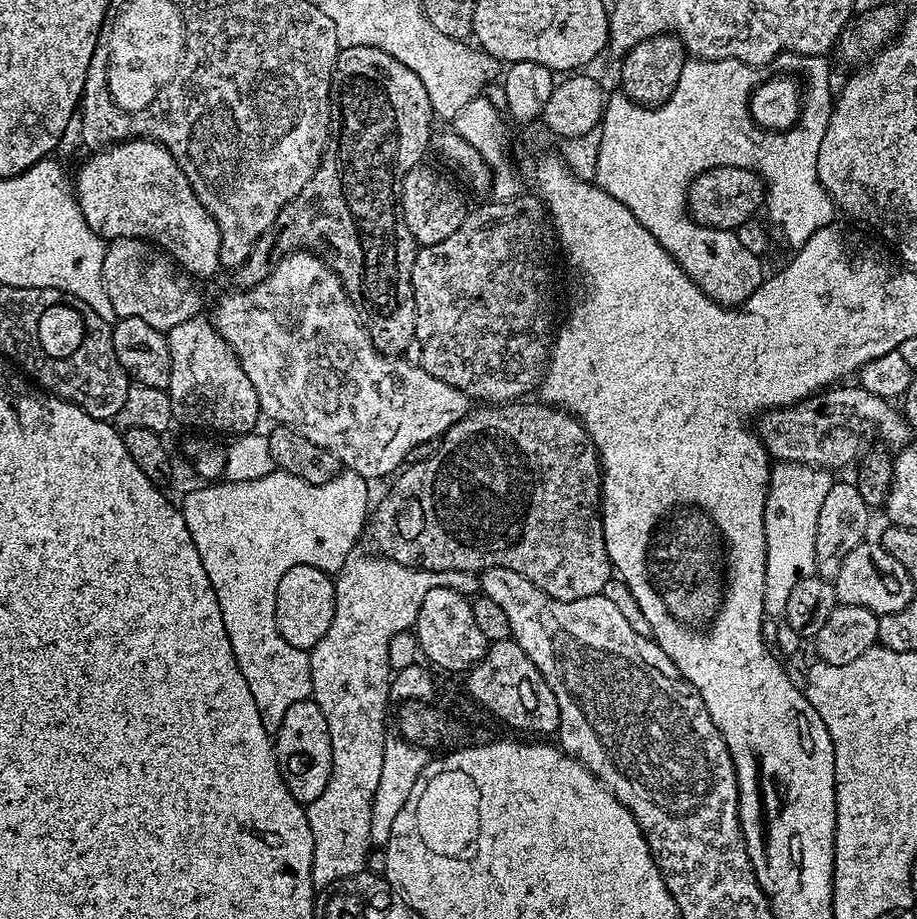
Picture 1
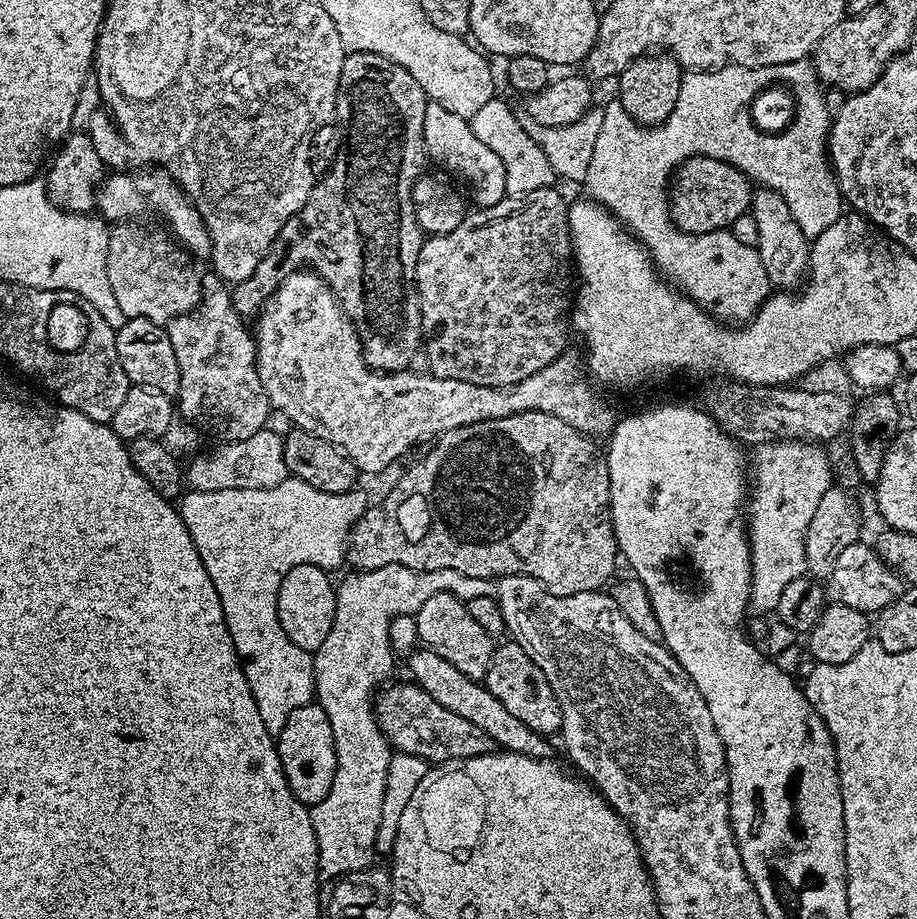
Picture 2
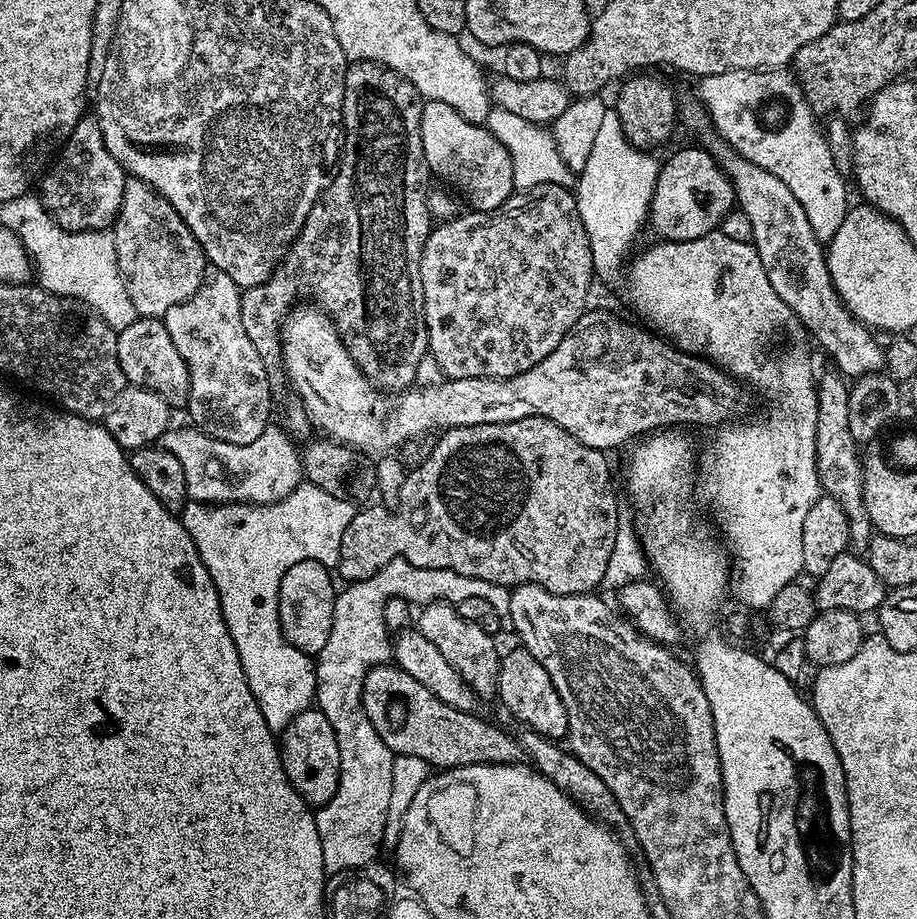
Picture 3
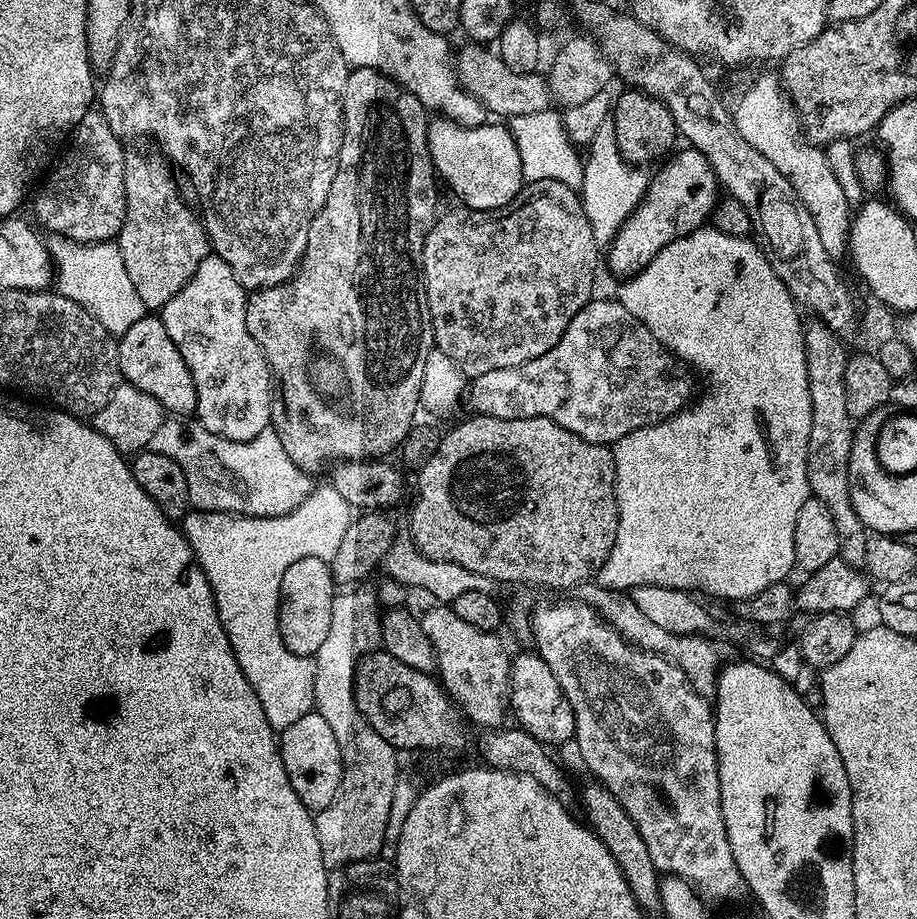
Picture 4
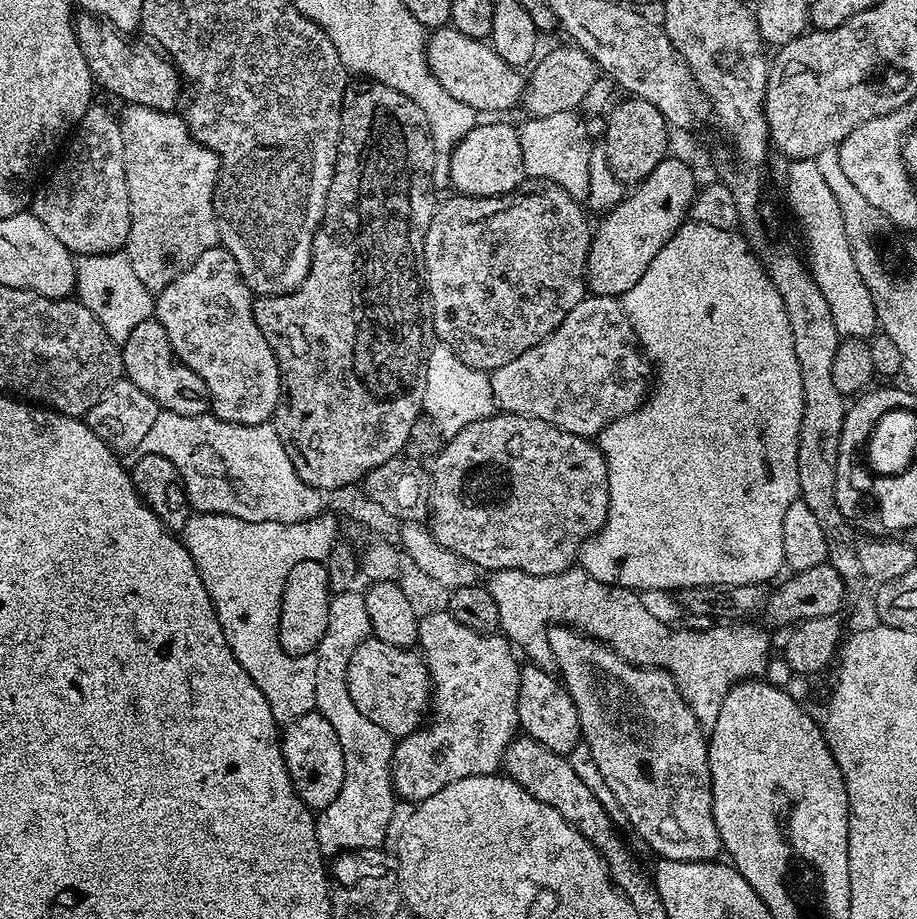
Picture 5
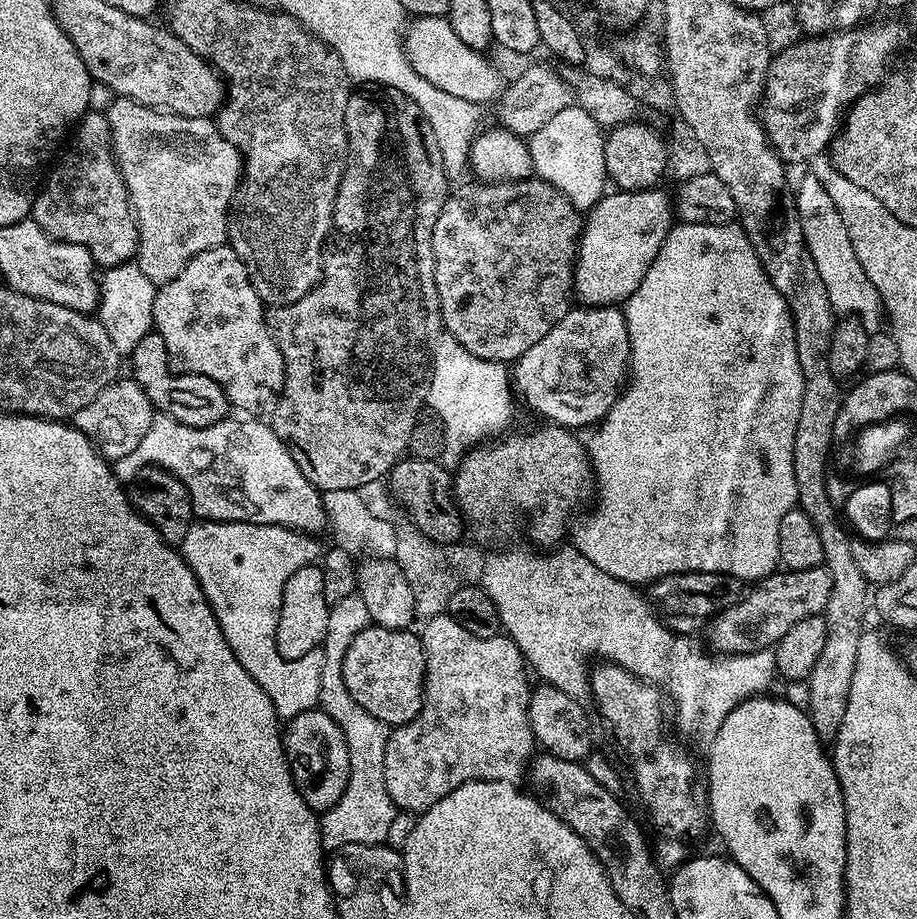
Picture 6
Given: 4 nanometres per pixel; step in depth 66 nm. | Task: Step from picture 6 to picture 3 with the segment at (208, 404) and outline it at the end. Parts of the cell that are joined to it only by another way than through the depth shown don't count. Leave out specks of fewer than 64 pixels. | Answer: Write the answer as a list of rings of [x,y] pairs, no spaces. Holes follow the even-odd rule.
[[[142,316],[130,326],[119,329],[116,337],[118,346],[118,362],[122,366],[122,374],[129,385],[154,390],[161,398],[166,398],[169,408],[183,409],[188,403],[190,394],[190,374],[186,370],[186,362],[182,362],[182,354],[178,354],[178,346],[170,339],[163,319],[155,316]]]

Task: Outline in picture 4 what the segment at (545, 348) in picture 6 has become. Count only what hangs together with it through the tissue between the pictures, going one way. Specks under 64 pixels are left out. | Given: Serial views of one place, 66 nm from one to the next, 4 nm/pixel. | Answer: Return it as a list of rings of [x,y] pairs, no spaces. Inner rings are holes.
[[[591,299],[587,306],[582,310],[578,310],[578,314],[574,314],[574,318],[570,322],[570,326],[566,326],[562,338],[554,347],[550,350],[546,350],[546,354],[542,354],[522,366],[514,366],[506,370],[490,370],[490,374],[482,374],[481,376],[475,377],[475,379],[471,381],[470,387],[467,389],[466,400],[472,403],[471,411],[482,416],[506,418],[507,420],[510,418],[534,418],[535,416],[550,418],[554,422],[558,422],[558,426],[570,430],[570,434],[578,434],[578,438],[582,438],[586,442],[612,446],[626,434],[630,434],[639,428],[651,428],[652,425],[659,424],[662,420],[669,420],[674,413],[687,408],[690,401],[693,399],[692,379],[694,379],[694,376],[688,365],[685,364],[683,360],[679,360],[677,356],[673,356],[672,353],[664,347],[662,342],[658,342],[658,338],[654,338],[654,334],[650,334],[650,330],[646,330],[646,326],[641,320],[632,319],[632,315],[626,310],[626,306],[620,304],[619,299]]]

